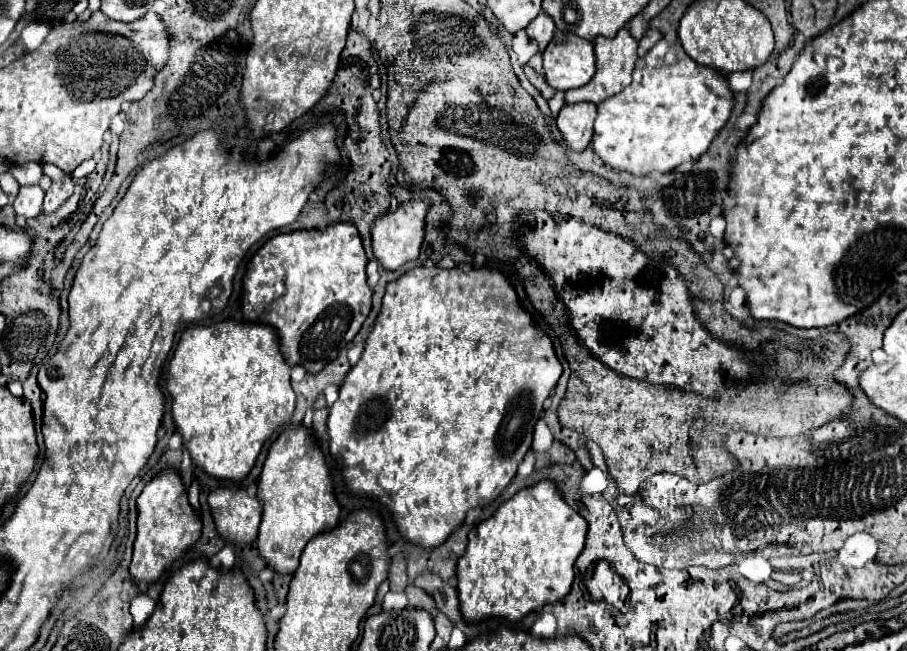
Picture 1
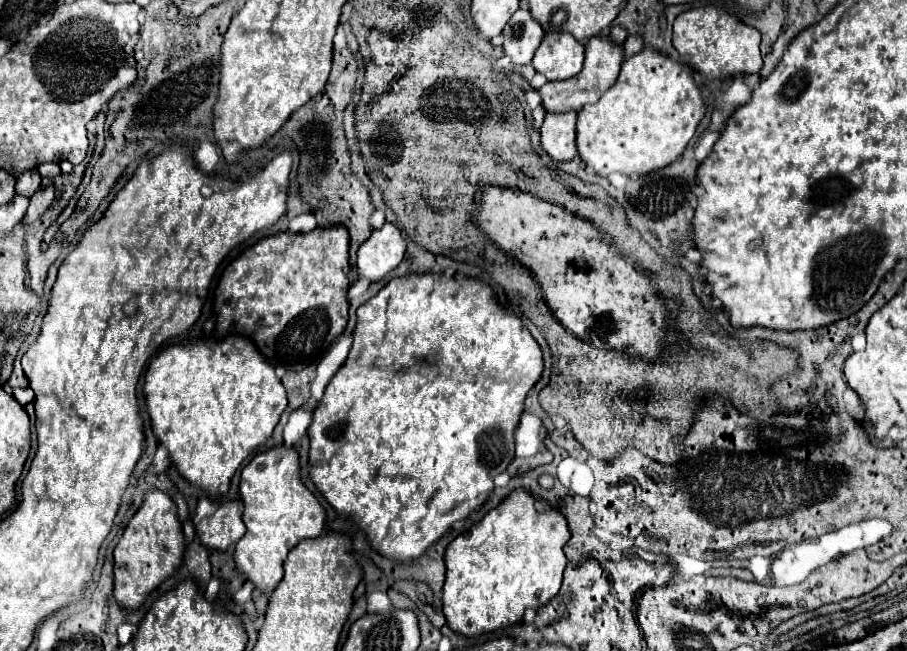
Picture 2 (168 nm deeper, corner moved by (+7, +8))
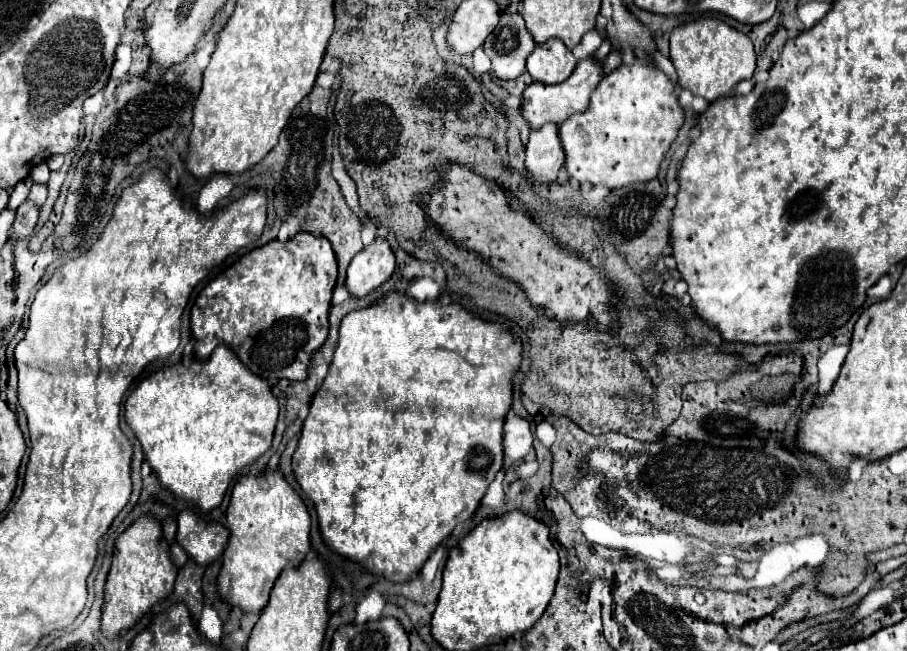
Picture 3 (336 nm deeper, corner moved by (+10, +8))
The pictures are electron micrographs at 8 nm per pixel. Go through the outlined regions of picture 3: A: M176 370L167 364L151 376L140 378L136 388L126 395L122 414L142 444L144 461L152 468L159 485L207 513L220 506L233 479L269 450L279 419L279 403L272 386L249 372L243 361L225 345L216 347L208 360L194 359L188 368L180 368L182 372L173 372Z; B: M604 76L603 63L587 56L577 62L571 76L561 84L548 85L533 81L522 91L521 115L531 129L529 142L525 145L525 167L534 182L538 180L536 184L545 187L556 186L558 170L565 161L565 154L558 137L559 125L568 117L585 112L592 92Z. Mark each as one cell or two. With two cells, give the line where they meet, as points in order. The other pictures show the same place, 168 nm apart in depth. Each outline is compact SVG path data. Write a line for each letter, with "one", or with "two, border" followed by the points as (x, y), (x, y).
A: one
B: two, border (558, 125), (553, 122), (544, 123), (538, 129), (531, 131)

